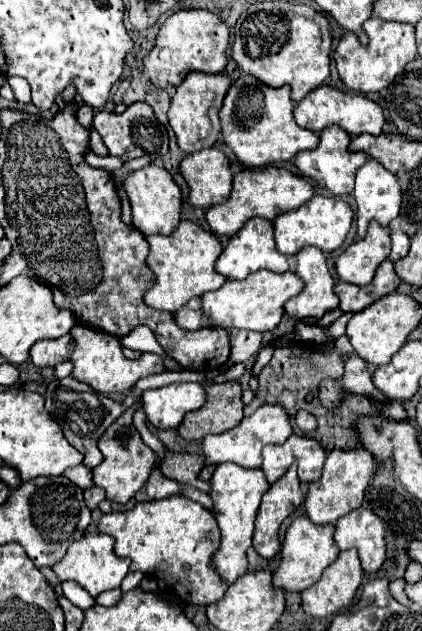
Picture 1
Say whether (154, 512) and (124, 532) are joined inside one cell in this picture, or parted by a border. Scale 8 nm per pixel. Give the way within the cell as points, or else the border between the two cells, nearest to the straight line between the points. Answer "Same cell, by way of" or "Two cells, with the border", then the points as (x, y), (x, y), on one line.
Same cell, by way of (144, 524)

